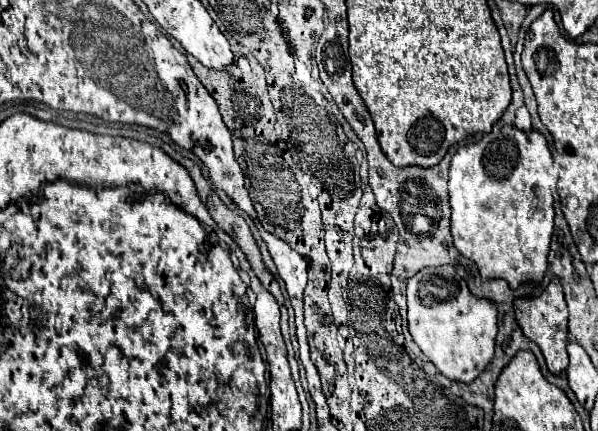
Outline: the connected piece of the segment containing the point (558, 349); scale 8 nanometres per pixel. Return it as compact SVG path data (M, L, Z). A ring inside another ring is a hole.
M551 279L549 287L541 291L539 295L533 297L517 297L515 299L515 317L519 327L523 329L525 337L535 341L543 357L547 361L547 367L551 373L561 373L569 365L569 355L567 355L567 343L569 343L569 331L567 331L567 305L563 299L563 289L559 279Z

